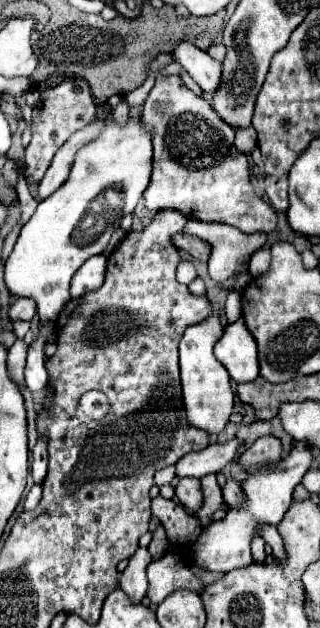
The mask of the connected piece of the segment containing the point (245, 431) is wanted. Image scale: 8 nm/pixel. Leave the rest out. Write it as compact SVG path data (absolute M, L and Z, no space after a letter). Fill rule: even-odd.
M278 416L276 418L272 418L272 420L256 420L256 422L252 422L252 424L248 424L248 426L240 426L238 428L238 438L242 438L246 444L244 444L244 448L248 448L254 440L258 440L260 436L266 436L266 434L272 434L272 436L278 436L280 440L288 440L290 438L290 434L286 434L286 432L282 432L282 424L278 424Z

